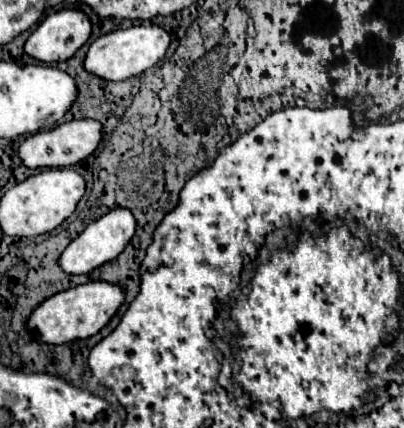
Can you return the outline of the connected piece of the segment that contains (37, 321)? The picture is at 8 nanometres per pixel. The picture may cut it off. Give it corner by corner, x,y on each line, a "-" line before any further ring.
95,280
89,284
81,284
75,288
69,288
65,292
59,292
51,298
47,298
29,318
27,328
41,338
45,344
65,344
73,340
83,340
89,336
95,336
103,326
109,324
109,320
117,314
119,306
125,300
123,286

